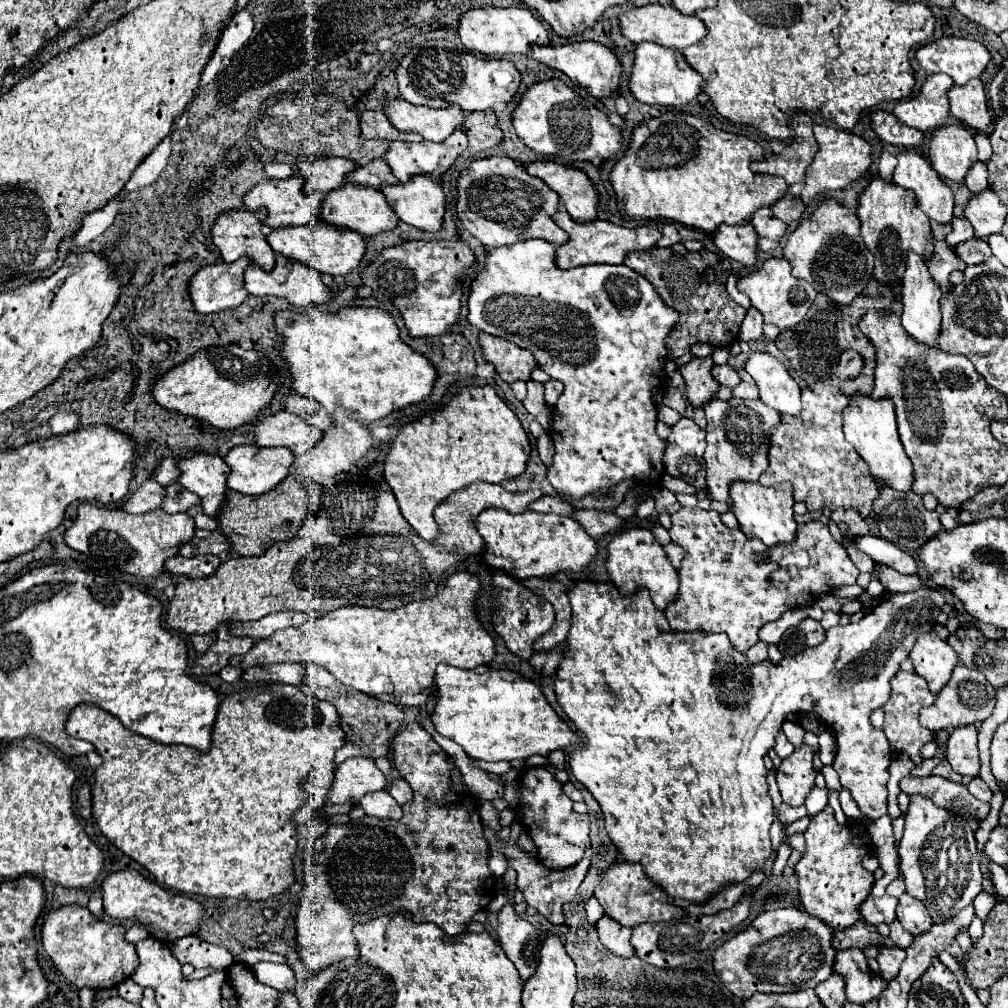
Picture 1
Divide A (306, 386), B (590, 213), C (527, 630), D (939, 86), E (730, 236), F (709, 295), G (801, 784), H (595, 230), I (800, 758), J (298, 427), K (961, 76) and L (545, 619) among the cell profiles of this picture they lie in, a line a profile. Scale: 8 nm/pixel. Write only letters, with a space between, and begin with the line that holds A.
A
B
C L
D
E
F
G I
H
J
K

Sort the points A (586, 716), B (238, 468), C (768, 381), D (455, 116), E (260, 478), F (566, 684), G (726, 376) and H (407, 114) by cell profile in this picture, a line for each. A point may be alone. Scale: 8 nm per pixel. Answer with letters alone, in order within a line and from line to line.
A F
B E
C
D H
G

